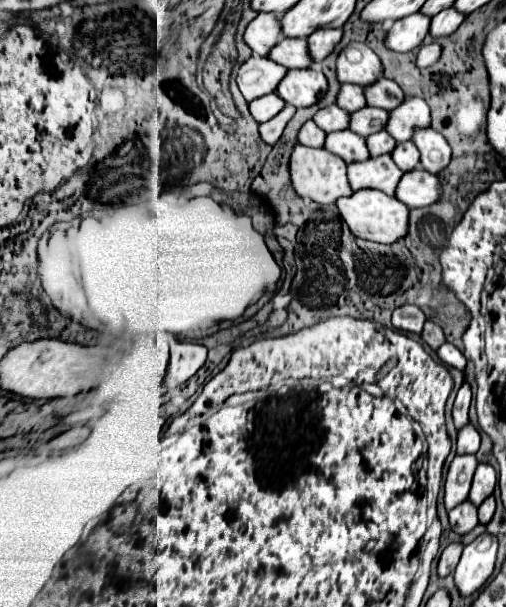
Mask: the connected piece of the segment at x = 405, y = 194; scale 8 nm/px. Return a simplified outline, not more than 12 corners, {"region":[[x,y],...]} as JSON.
{"region":[[425,169],[403,173],[395,197],[407,207],[439,199],[441,183]]}

